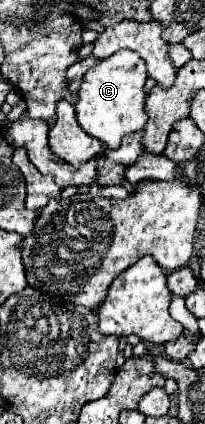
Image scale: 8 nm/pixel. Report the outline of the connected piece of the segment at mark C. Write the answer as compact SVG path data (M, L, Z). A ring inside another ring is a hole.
M118 50L90 68L82 78L76 102L76 116L84 132L98 138L106 148L118 148L124 134L142 130L148 120L144 112L146 78L146 64L132 50Z

